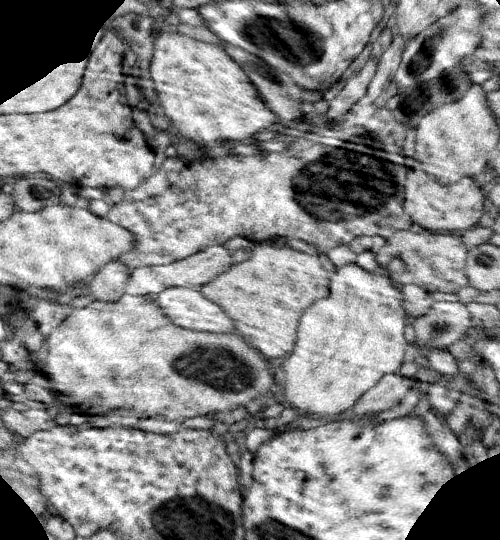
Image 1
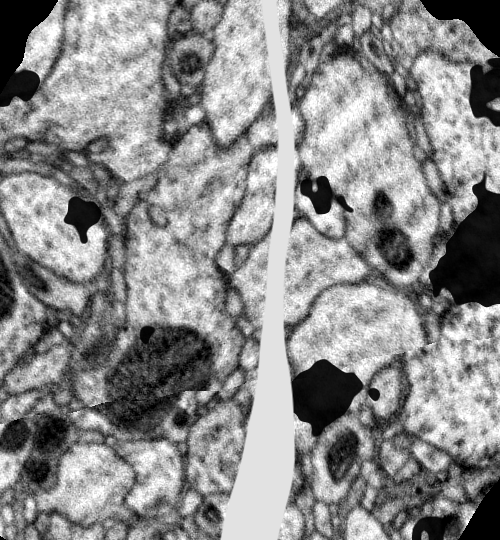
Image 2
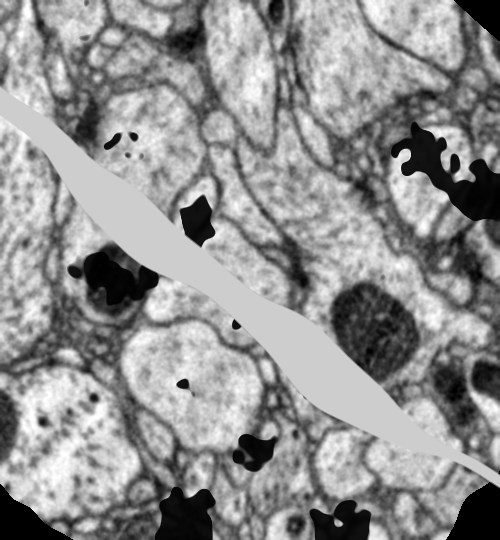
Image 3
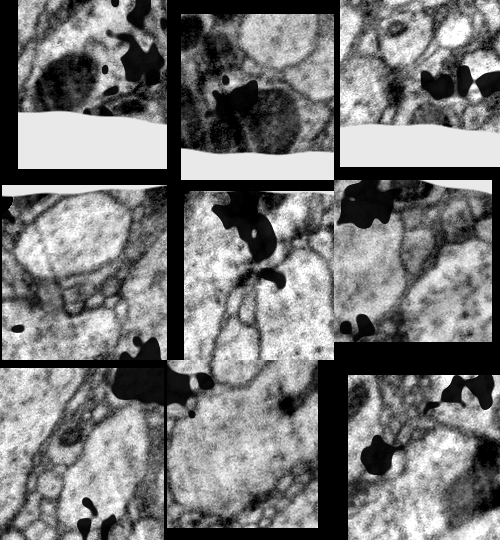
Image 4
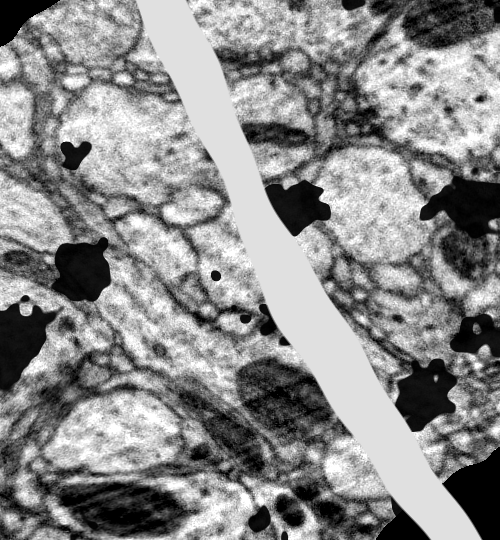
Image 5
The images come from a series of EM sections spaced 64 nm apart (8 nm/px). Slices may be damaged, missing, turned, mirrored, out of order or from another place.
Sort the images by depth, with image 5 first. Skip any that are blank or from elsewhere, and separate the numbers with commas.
5, 4, 2, 1, 3

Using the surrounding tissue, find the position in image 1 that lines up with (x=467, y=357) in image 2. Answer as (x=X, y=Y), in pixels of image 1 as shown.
(x=309, y=485)

